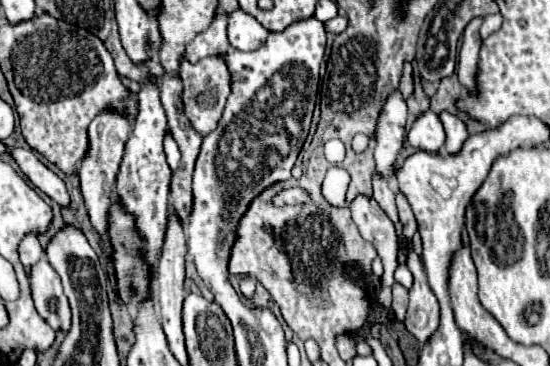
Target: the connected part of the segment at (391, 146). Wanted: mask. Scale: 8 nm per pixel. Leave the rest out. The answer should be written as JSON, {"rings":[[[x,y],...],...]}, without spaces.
{"rings":[[[395,88],[395,92],[391,92],[391,96],[387,96],[385,100],[385,106],[383,106],[383,112],[379,114],[377,130],[373,136],[373,140],[377,142],[375,146],[377,170],[385,178],[393,176],[395,160],[405,140],[405,124],[407,124],[407,104],[401,92]]]}

